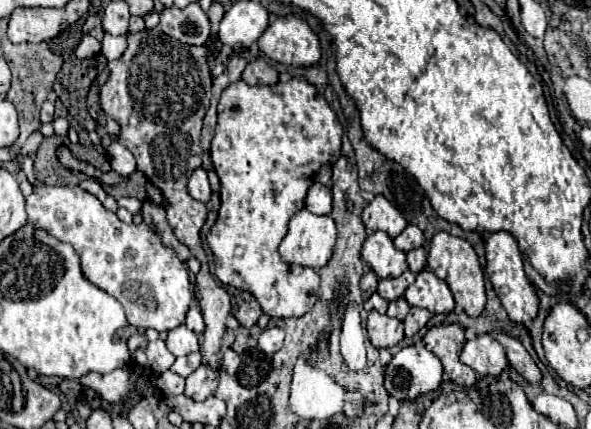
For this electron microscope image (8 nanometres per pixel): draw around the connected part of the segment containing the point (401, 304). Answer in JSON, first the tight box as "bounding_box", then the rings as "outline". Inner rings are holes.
{"bounding_box":[387,296,409,320],"outline":[[[403,296],[397,298],[397,300],[393,300],[393,302],[389,302],[387,316],[397,318],[397,320],[403,320],[407,316],[407,312],[409,312],[409,304],[407,304],[407,300]]]}

